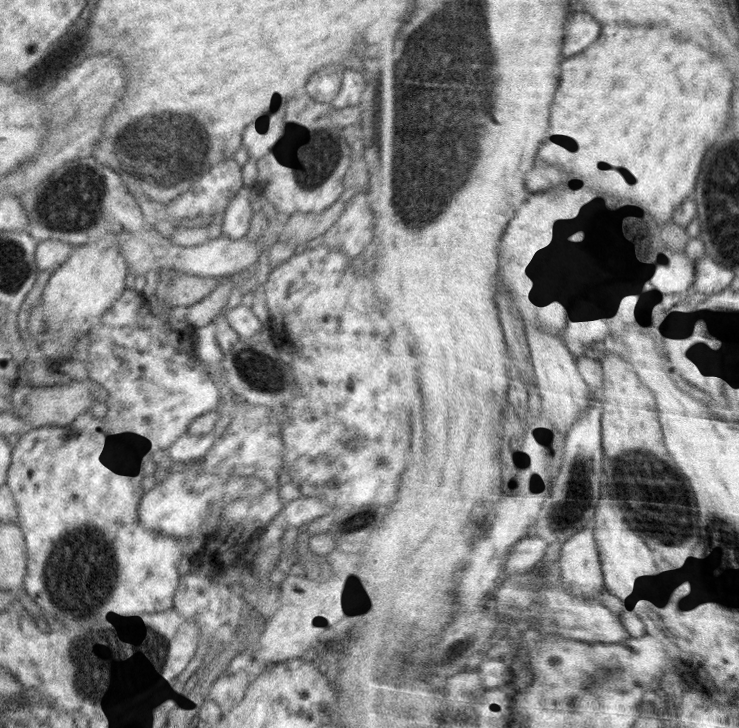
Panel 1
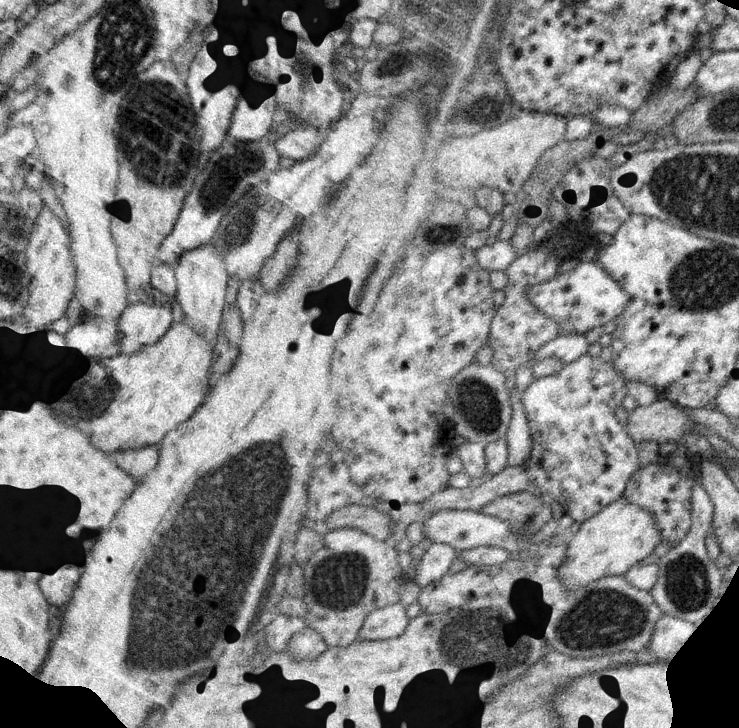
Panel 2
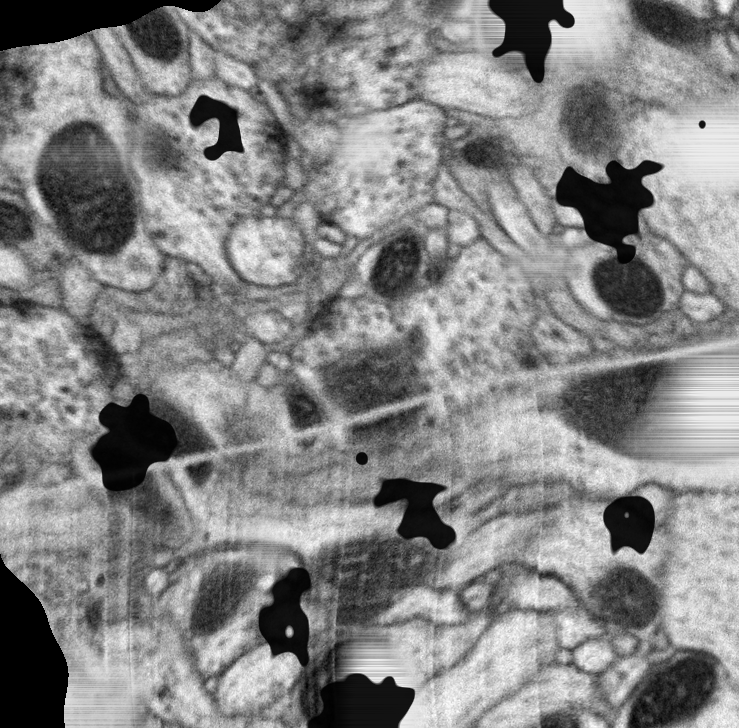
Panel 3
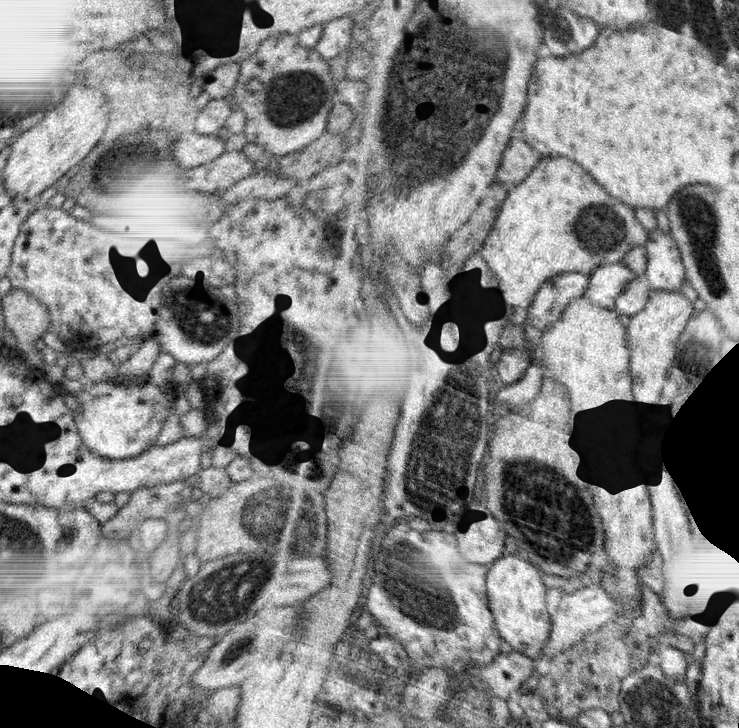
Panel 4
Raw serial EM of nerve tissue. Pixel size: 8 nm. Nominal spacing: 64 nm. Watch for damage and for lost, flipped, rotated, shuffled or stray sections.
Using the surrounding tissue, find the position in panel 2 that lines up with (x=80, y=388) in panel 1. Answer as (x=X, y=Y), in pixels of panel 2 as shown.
(x=642, y=430)

